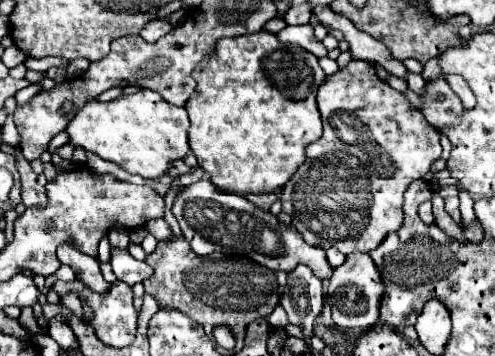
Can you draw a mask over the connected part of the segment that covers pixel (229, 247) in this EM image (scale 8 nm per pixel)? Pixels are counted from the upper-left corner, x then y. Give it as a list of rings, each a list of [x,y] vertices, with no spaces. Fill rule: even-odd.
[[[200,180],[184,188],[184,192],[174,202],[172,212],[180,222],[182,236],[190,248],[198,252],[198,256],[210,256],[214,252],[246,256],[276,272],[292,272],[298,264],[306,264],[320,280],[330,280],[332,276],[326,250],[308,246],[294,226],[288,228],[286,224],[278,222],[274,214],[256,208],[244,196],[220,192],[210,180]]]

